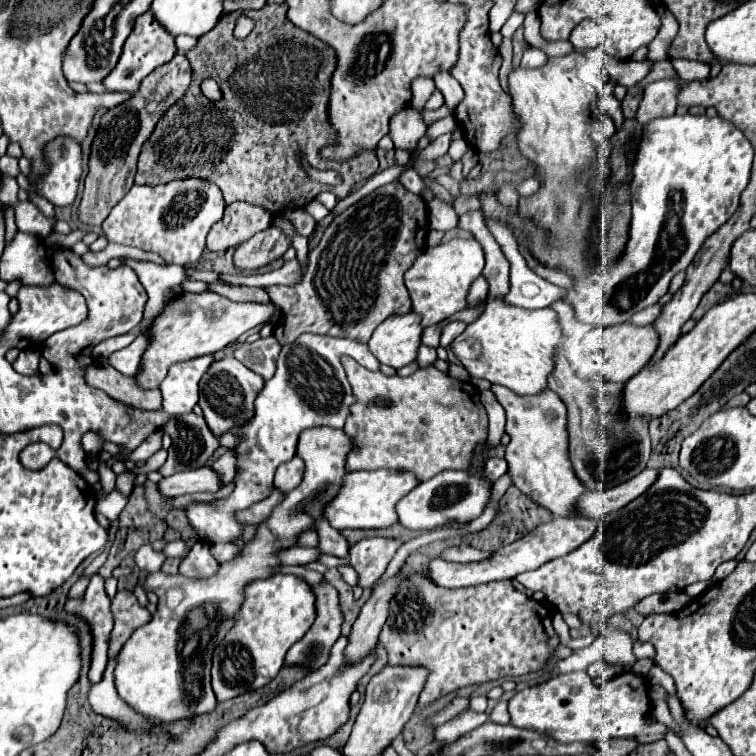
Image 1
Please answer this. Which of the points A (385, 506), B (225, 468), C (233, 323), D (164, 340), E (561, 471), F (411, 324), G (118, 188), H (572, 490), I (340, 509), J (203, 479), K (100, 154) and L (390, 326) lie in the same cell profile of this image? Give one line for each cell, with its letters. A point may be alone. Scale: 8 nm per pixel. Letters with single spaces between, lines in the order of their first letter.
A I
B
C D
E H
F L
G K
J

